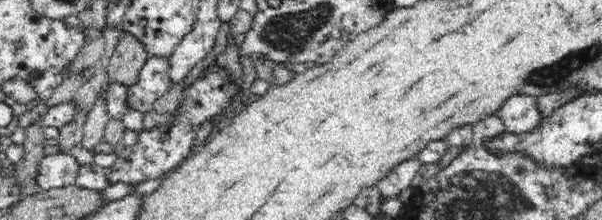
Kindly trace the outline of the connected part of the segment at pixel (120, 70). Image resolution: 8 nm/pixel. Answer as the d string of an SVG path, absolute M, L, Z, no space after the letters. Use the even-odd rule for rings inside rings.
M123 33L110 57L108 75L112 82L127 88L138 83L138 77L147 61L142 45L129 33Z

